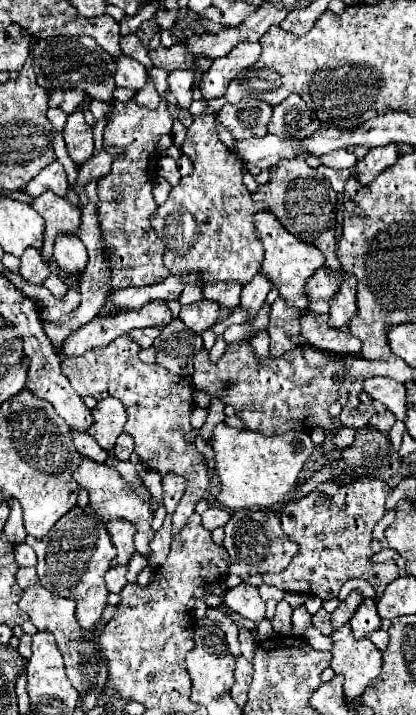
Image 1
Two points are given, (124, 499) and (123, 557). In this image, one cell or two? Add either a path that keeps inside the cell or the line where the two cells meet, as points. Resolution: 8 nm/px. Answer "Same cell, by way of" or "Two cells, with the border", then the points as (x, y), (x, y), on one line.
Two cells, with the border (104, 521), (123, 519), (128, 520), (131, 524), (133, 524), (133, 526), (136, 528), (136, 534), (134, 537), (134, 545), (136, 551)

